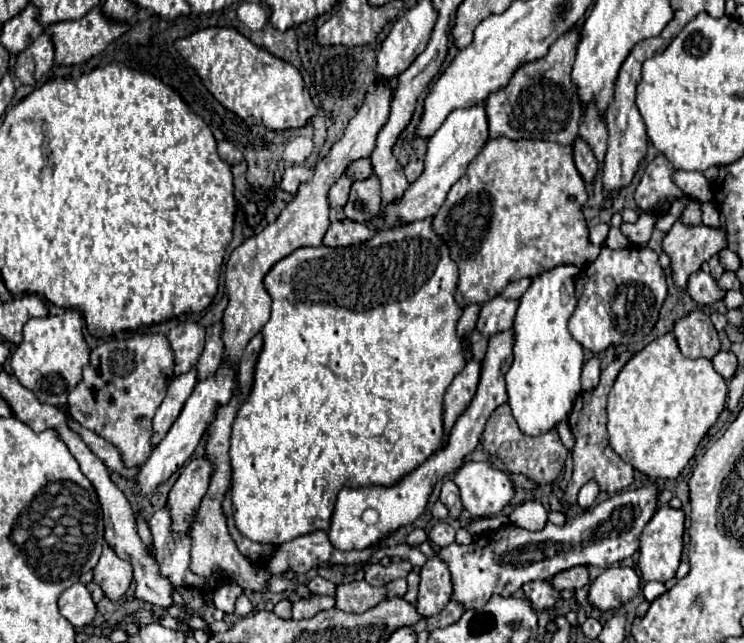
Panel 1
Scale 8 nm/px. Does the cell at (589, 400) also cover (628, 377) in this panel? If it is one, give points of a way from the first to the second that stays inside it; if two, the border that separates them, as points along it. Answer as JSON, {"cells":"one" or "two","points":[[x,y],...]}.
{"cells":"two","points":[[636,349],[635,355],[618,373],[618,378],[607,398],[607,432],[610,447],[626,463],[633,467]]}

